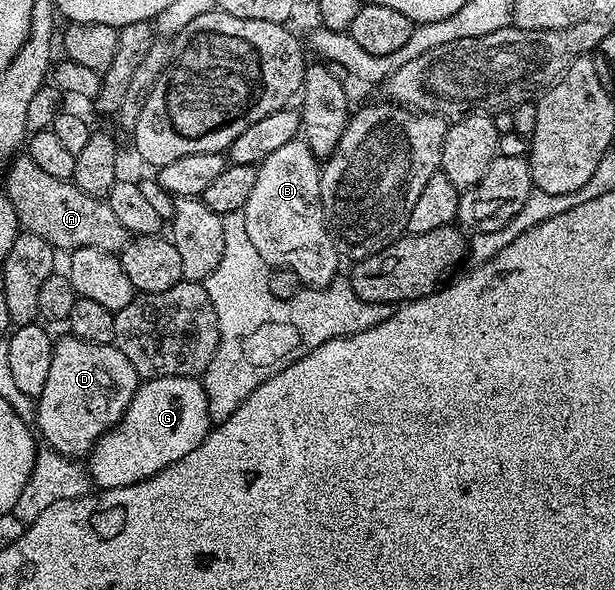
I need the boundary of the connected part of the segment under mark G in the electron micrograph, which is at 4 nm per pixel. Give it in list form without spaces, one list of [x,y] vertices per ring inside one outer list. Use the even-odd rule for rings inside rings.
[[[177,375],[176,377],[156,377],[139,382],[122,420],[111,431],[104,432],[90,450],[88,470],[93,486],[98,489],[116,489],[124,485],[136,485],[160,473],[168,465],[180,461],[180,457],[188,457],[188,453],[192,453],[196,445],[205,441],[211,429],[212,420],[208,409],[208,397],[197,378]]]

